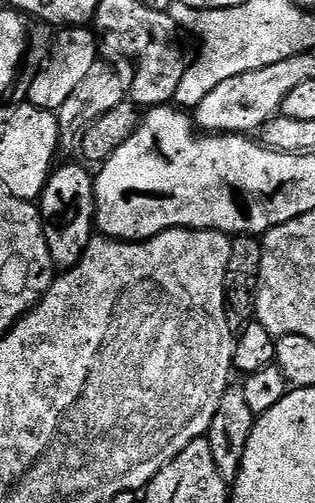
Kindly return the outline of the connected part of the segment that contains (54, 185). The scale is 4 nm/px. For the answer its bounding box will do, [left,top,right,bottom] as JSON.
[37,162,97,269]

